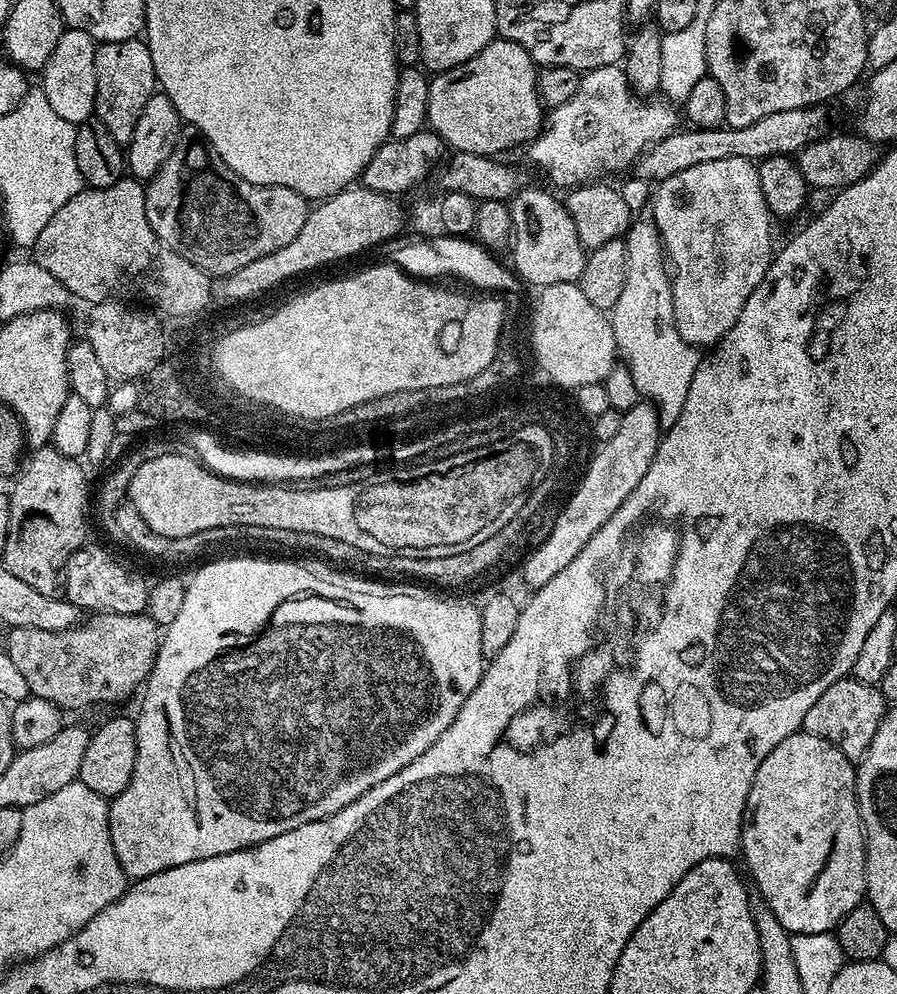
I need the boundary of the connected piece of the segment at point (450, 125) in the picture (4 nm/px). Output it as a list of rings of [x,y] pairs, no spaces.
[[[497,38],[470,62],[462,62],[462,66],[451,68],[448,72],[437,72],[429,79],[430,106],[428,107],[427,127],[440,137],[445,145],[456,152],[466,154],[499,157],[511,148],[527,146],[540,135],[546,123],[546,109],[540,103],[540,95],[536,89],[538,66],[530,58],[530,54],[518,42],[510,42]]]

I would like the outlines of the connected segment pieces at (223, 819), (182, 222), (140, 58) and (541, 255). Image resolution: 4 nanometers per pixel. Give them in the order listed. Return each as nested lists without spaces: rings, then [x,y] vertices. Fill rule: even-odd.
[[[236,556],[233,560],[216,560],[213,564],[204,564],[196,573],[192,580],[187,581],[188,589],[186,598],[182,601],[182,611],[178,613],[178,618],[174,622],[166,625],[162,632],[160,649],[156,655],[156,661],[152,667],[152,673],[148,675],[146,683],[143,685],[142,693],[144,697],[140,700],[140,713],[135,713],[136,721],[136,757],[134,758],[134,774],[130,774],[130,782],[126,782],[126,790],[122,794],[111,797],[108,805],[108,825],[110,826],[110,838],[114,842],[114,854],[118,854],[118,862],[122,866],[125,876],[129,881],[135,882],[146,878],[150,874],[158,874],[162,870],[170,870],[174,866],[182,866],[186,862],[198,862],[206,858],[218,858],[222,854],[237,852],[243,848],[252,848],[255,844],[266,842],[270,838],[278,838],[278,834],[286,834],[286,830],[294,830],[306,822],[321,820],[327,816],[338,814],[350,802],[362,798],[366,790],[378,786],[390,774],[398,774],[414,762],[414,758],[421,756],[454,722],[458,710],[470,698],[470,694],[478,686],[486,667],[486,658],[482,654],[482,618],[480,609],[468,600],[447,600],[447,595],[423,596],[420,592],[383,592],[380,588],[355,588],[352,584],[339,584],[336,580],[323,580],[320,576],[315,576],[308,568],[303,568],[300,564],[291,564],[288,560],[255,560],[252,556]]]
[[[185,139],[176,145],[174,154],[162,162],[162,166],[151,180],[147,181],[146,218],[158,234],[158,238],[170,250],[182,254],[194,266],[203,272],[215,274],[217,277],[228,276],[234,270],[246,266],[246,262],[254,262],[254,258],[262,258],[266,254],[274,254],[274,250],[282,250],[286,242],[291,242],[302,230],[302,222],[306,222],[310,211],[309,201],[299,196],[294,190],[282,186],[270,186],[246,182],[220,155],[208,147],[203,139]]]
[[[143,39],[126,42],[103,42],[96,49],[96,73],[98,90],[96,91],[95,119],[110,130],[114,142],[127,146],[134,138],[134,126],[138,126],[138,117],[146,107],[147,100],[157,91],[154,74],[154,62],[150,50]]]
[[[521,187],[510,200],[512,210],[512,264],[515,275],[521,281],[529,280],[537,289],[551,284],[571,284],[579,281],[586,249],[580,241],[574,218],[556,196],[544,188]]]

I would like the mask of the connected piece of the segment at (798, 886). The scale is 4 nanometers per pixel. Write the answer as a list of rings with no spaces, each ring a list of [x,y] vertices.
[[[801,730],[801,731],[799,731],[799,732],[795,732],[795,733],[794,733],[794,734],[790,734],[790,738],[782,738],[782,742],[778,742],[778,746],[774,746],[774,750],[770,750],[770,754],[766,754],[766,759],[765,759],[765,760],[764,760],[764,761],[762,761],[762,766],[758,766],[758,770],[757,770],[757,771],[756,771],[756,773],[755,773],[755,774],[754,774],[754,782],[753,782],[753,783],[752,783],[752,785],[751,785],[751,786],[750,786],[750,794],[749,794],[749,795],[748,795],[748,797],[747,797],[747,798],[746,798],[746,810],[745,810],[745,811],[744,811],[744,821],[743,821],[743,822],[742,822],[742,834],[741,834],[741,835],[740,835],[740,852],[741,852],[741,853],[742,853],[742,857],[743,857],[743,856],[744,856],[744,864],[745,864],[745,866],[746,866],[746,867],[748,867],[748,872],[749,872],[749,873],[748,873],[748,872],[747,872],[747,875],[748,875],[748,876],[749,876],[749,877],[750,877],[750,880],[751,880],[751,876],[750,876],[750,875],[752,875],[752,880],[753,880],[753,882],[754,882],[754,883],[756,883],[756,888],[757,888],[757,890],[758,890],[758,891],[760,891],[760,892],[757,892],[757,893],[758,893],[758,896],[759,896],[759,899],[762,899],[762,900],[764,900],[764,901],[765,901],[765,902],[767,902],[767,903],[768,903],[768,905],[769,905],[769,906],[770,906],[770,910],[774,910],[774,915],[775,915],[775,916],[776,916],[776,917],[778,917],[778,922],[782,922],[782,926],[783,926],[783,927],[784,927],[784,928],[785,928],[785,930],[787,930],[787,931],[788,931],[788,933],[790,933],[790,934],[795,934],[795,935],[797,935],[797,936],[801,936],[801,935],[802,935],[802,934],[822,934],[822,933],[823,933],[823,932],[832,932],[832,931],[833,931],[833,929],[835,929],[835,927],[836,927],[836,925],[837,925],[837,924],[839,924],[839,922],[840,922],[840,920],[841,920],[841,919],[842,919],[842,918],[846,918],[846,914],[850,914],[850,910],[854,910],[854,909],[855,909],[855,908],[857,908],[857,907],[858,907],[858,905],[859,905],[859,904],[863,904],[863,903],[865,903],[865,900],[866,900],[866,893],[867,893],[867,890],[868,890],[868,883],[867,883],[867,882],[866,882],[866,866],[865,866],[865,865],[864,865],[864,850],[865,850],[865,847],[864,847],[864,825],[863,825],[863,824],[861,824],[861,822],[860,822],[860,807],[859,807],[859,806],[858,806],[858,802],[857,802],[857,801],[856,801],[856,770],[855,770],[855,767],[854,767],[854,764],[853,764],[853,761],[850,761],[850,760],[848,760],[848,759],[847,759],[847,758],[846,758],[846,754],[842,754],[842,750],[838,750],[838,749],[837,749],[837,748],[836,748],[836,747],[834,747],[834,745],[833,745],[833,744],[831,744],[831,743],[830,743],[830,742],[826,742],[826,738],[818,738],[818,737],[817,737],[817,736],[815,736],[815,735],[814,735],[814,734],[810,734],[810,733],[809,733],[809,732],[805,732],[805,731],[803,731],[803,730]]]

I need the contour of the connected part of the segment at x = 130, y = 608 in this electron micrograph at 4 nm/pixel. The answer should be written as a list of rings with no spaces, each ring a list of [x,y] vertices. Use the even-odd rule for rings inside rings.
[[[85,546],[71,556],[62,573],[63,595],[74,606],[88,614],[138,614],[148,607],[149,581],[144,581],[132,568],[115,560],[104,548]]]

